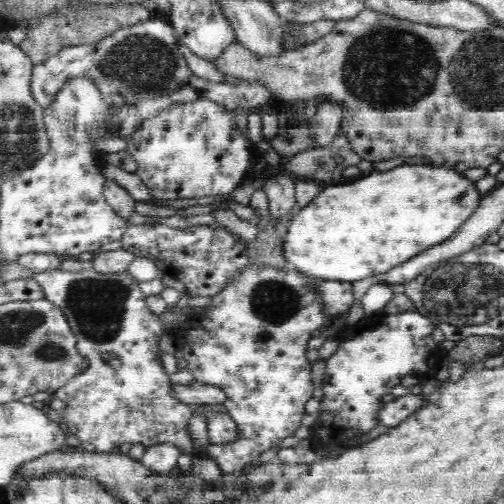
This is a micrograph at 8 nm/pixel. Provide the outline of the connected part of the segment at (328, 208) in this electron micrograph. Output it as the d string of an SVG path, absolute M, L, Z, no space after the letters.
M426 162L398 164L388 172L374 172L324 187L312 203L299 209L291 218L282 244L283 258L291 268L310 277L353 283L393 270L394 266L410 260L426 248L444 242L474 214L483 198L474 182L454 169L434 168Z

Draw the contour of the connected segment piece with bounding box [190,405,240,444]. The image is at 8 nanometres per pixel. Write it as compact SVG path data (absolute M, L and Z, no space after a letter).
M190 405L193 415L204 415L208 419L210 442L224 444L238 438L240 429L236 422L226 413L221 412L219 405Z

